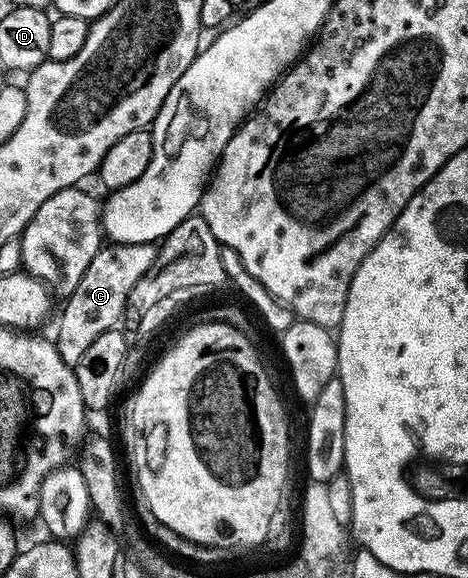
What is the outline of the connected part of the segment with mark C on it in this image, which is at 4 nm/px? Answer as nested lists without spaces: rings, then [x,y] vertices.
[[[136,243],[135,245],[103,244],[98,254],[88,263],[88,271],[76,283],[76,287],[65,298],[66,306],[62,309],[62,318],[58,321],[58,337],[56,344],[60,359],[68,366],[80,363],[80,355],[88,351],[93,343],[104,331],[115,328],[122,320],[122,312],[126,306],[128,295],[136,283],[149,271],[157,259],[159,246],[151,243]]]

